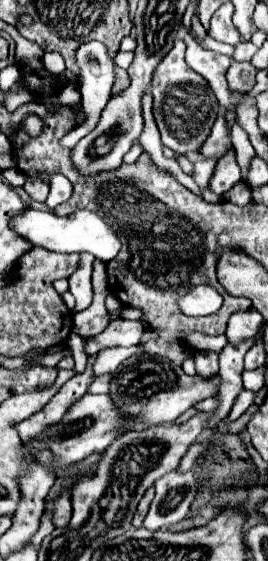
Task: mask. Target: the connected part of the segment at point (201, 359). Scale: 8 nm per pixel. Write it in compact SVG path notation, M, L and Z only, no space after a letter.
M201 350L201 352L195 352L195 366L197 366L197 374L199 376L213 376L219 368L217 368L217 362L219 360L219 354L215 352L207 352L207 350Z

